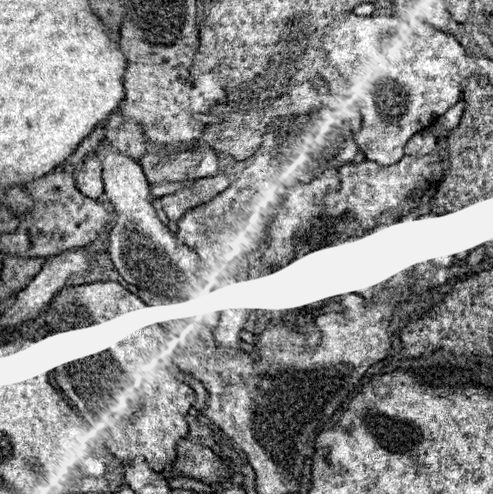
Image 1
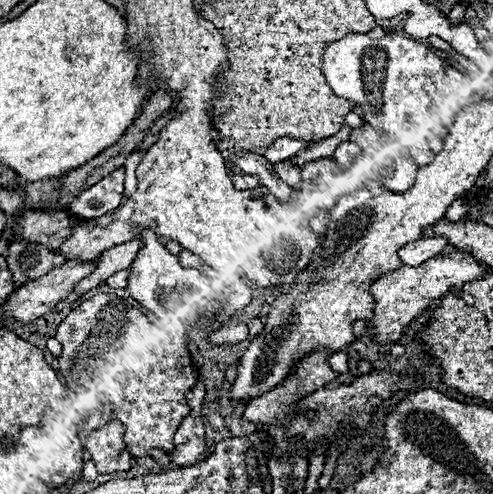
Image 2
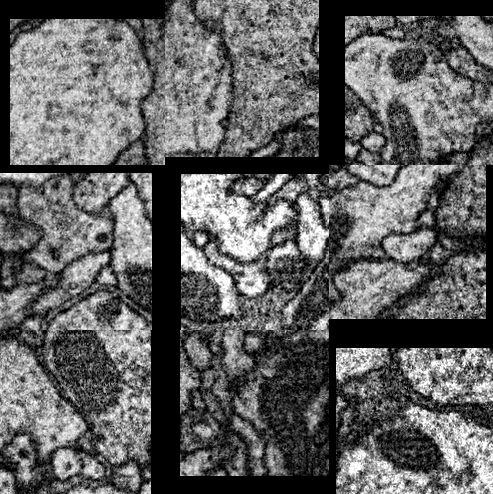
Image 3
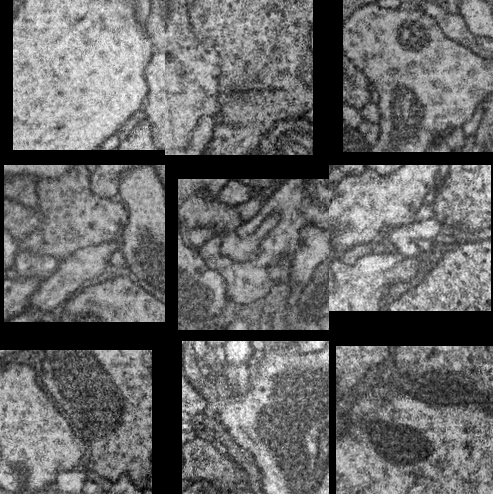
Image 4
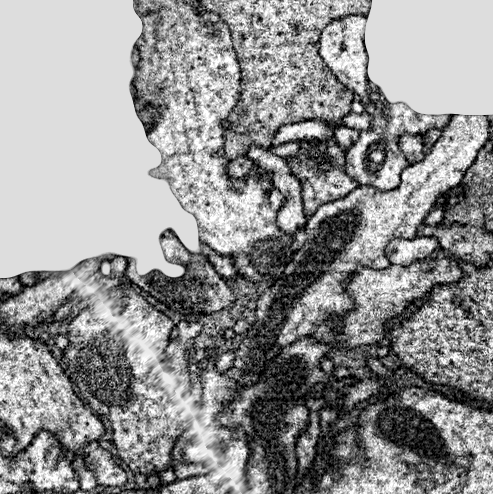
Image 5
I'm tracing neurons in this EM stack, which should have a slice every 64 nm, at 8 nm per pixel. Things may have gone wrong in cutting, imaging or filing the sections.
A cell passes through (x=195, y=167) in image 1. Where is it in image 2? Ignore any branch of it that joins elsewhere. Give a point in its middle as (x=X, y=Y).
(x=242, y=182)

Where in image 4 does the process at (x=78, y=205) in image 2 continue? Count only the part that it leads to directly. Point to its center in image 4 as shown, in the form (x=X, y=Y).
(x=105, y=183)

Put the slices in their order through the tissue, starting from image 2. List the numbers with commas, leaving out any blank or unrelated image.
2, 5, 3, 4, 1

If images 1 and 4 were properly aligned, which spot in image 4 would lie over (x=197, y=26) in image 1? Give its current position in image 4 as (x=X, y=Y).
(x=187, y=13)

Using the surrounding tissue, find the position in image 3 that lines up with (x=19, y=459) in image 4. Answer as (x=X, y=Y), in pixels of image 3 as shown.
(x=18, y=440)

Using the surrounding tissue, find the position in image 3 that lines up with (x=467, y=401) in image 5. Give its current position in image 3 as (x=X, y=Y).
(x=479, y=426)

